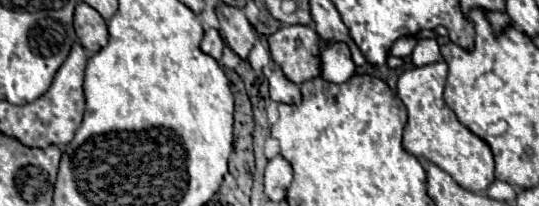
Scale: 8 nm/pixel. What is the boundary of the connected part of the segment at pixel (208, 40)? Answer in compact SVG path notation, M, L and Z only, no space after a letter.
M207 29L205 35L203 35L203 51L207 55L211 55L213 59L219 59L221 57L221 51L223 51L223 39L219 35L217 29Z

